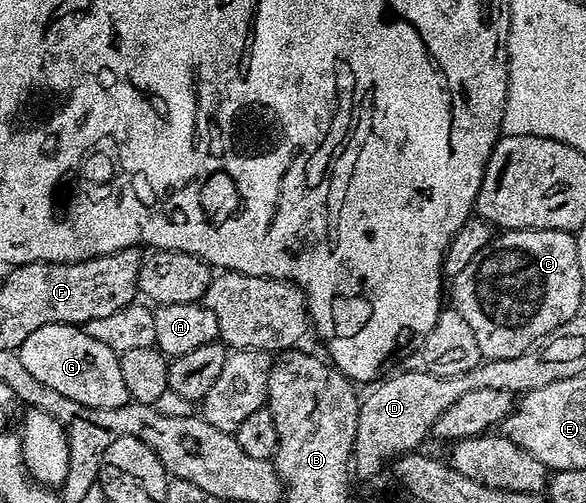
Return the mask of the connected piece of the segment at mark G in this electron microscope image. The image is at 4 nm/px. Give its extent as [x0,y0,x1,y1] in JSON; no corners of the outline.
[18,322,130,408]

